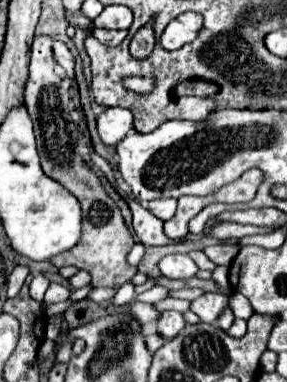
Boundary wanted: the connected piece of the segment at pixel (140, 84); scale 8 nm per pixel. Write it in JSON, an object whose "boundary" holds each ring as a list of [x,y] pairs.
{"boundary":[[[129,77],[129,79],[125,79],[125,87],[135,93],[149,93],[153,89],[153,81],[141,79],[141,77]]]}

